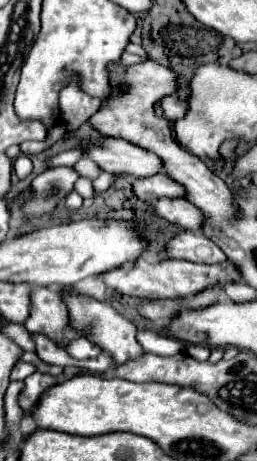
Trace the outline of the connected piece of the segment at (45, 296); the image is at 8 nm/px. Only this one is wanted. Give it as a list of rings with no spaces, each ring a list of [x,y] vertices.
[[[34,288],[30,294],[30,316],[24,326],[28,332],[42,334],[58,346],[68,346],[72,340],[86,336],[86,332],[72,326],[62,288]]]

